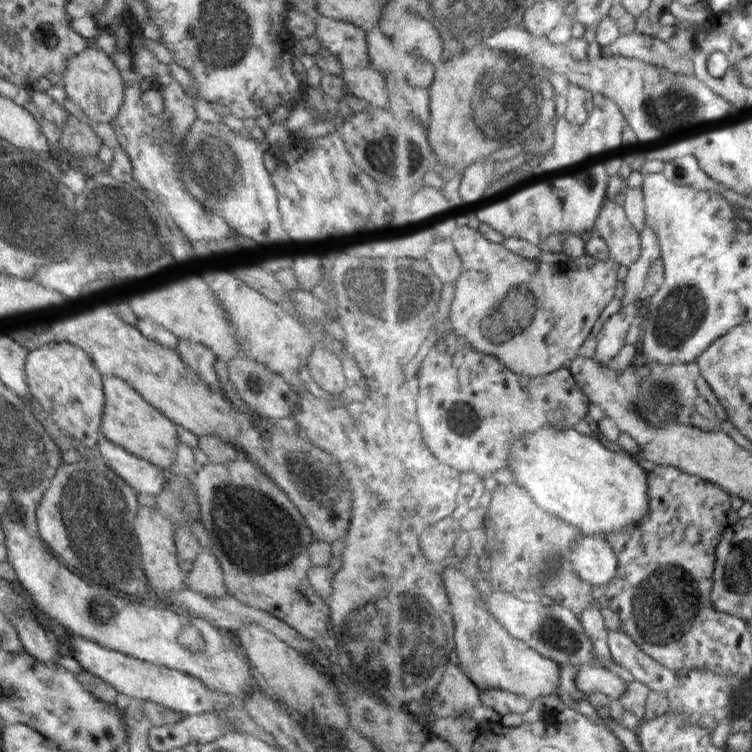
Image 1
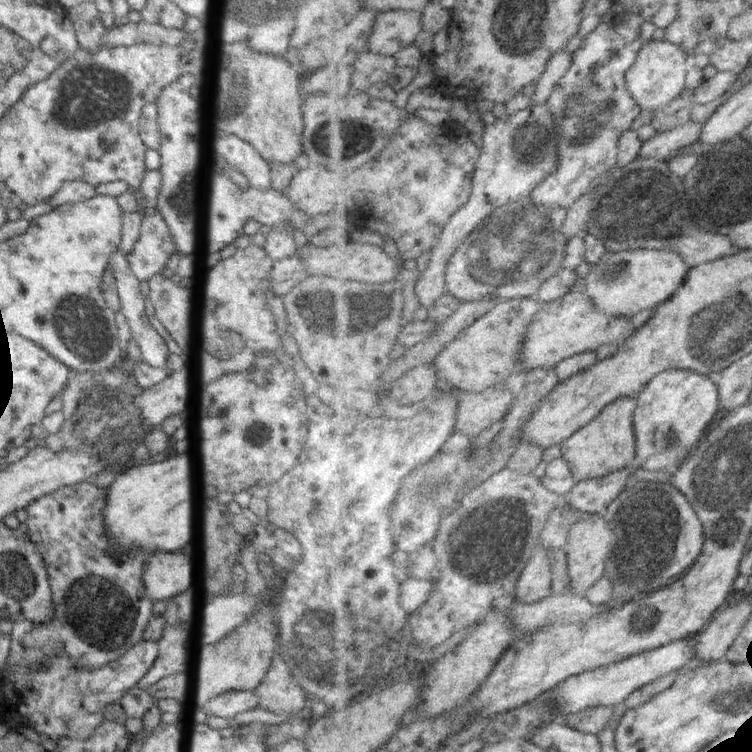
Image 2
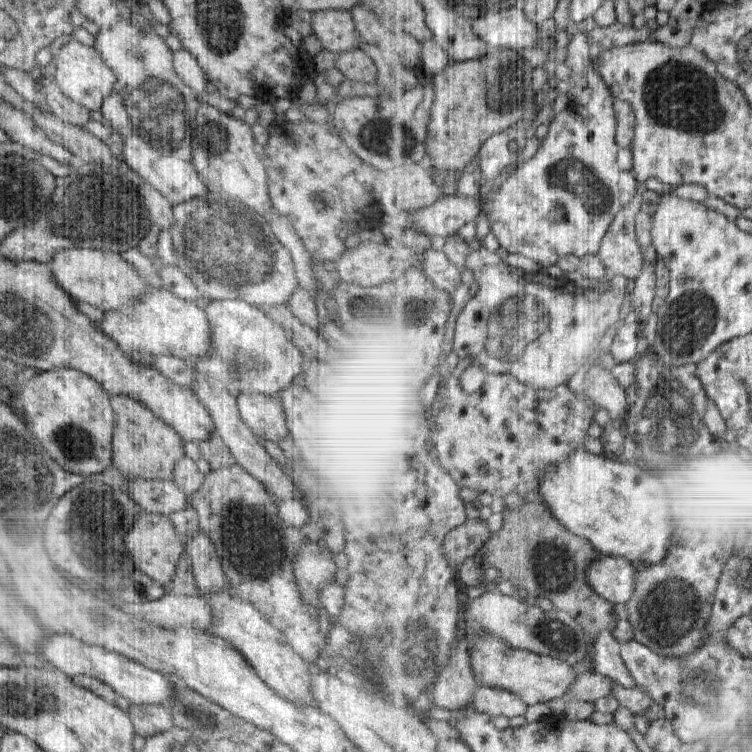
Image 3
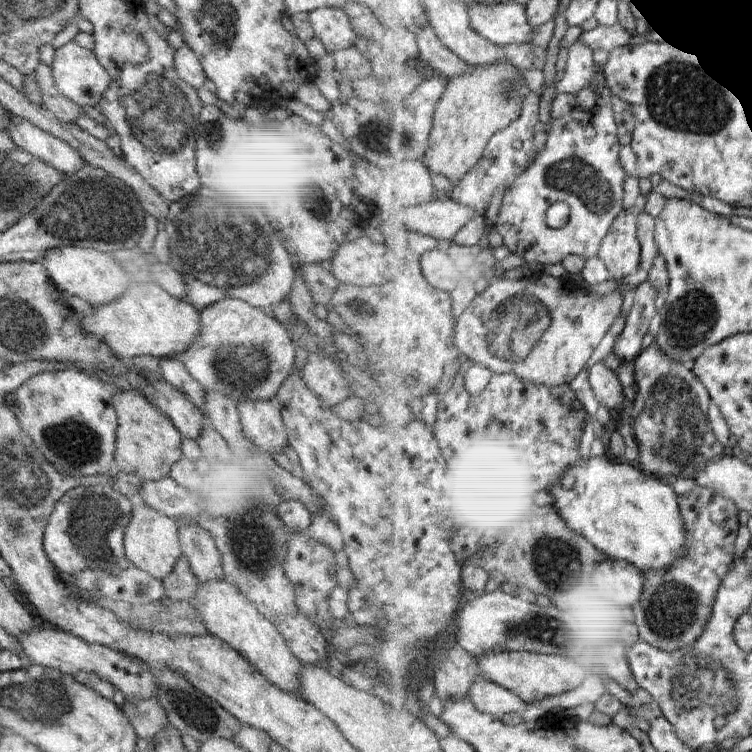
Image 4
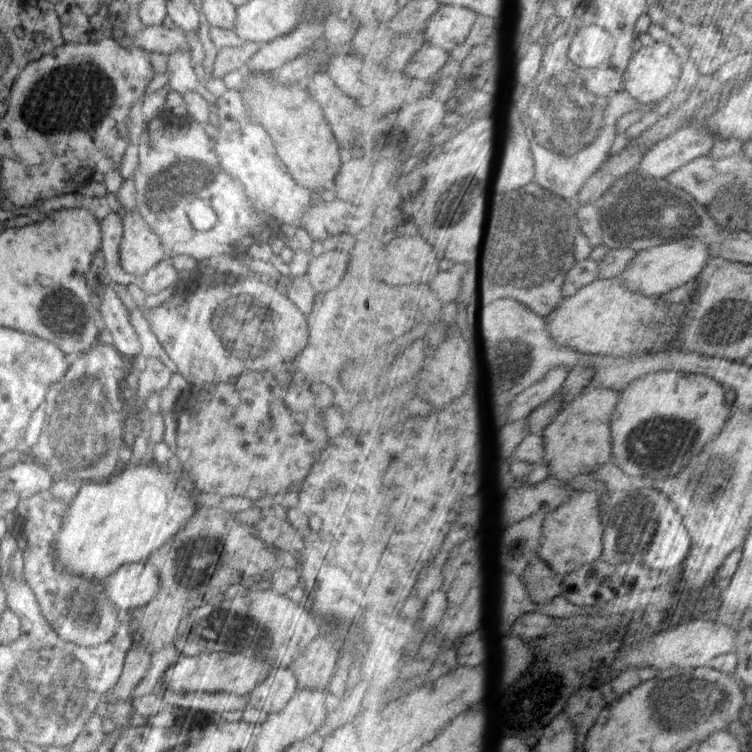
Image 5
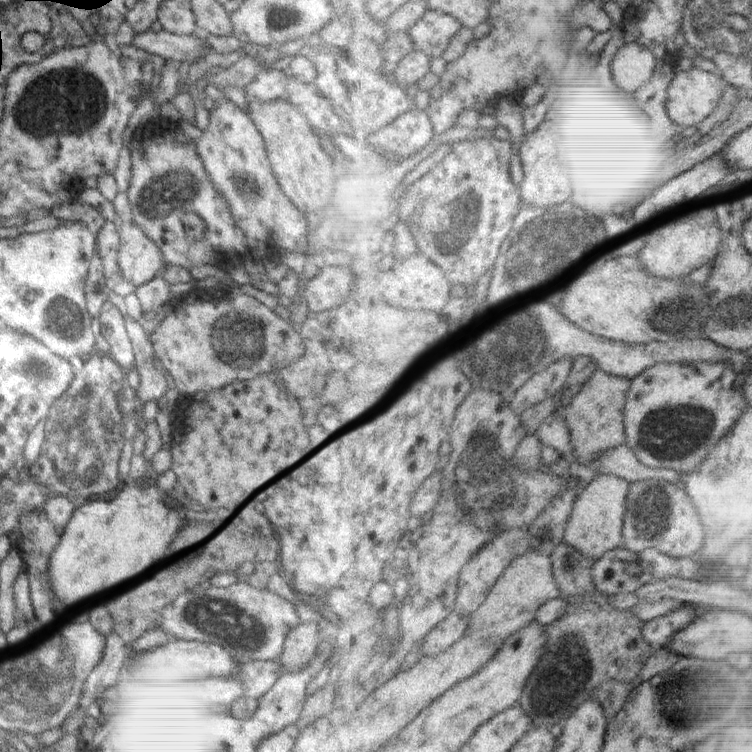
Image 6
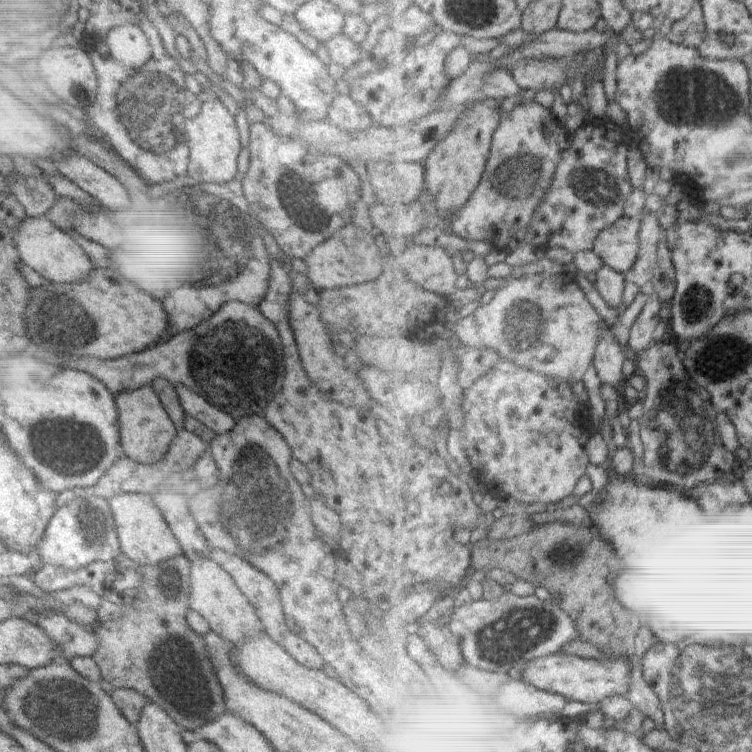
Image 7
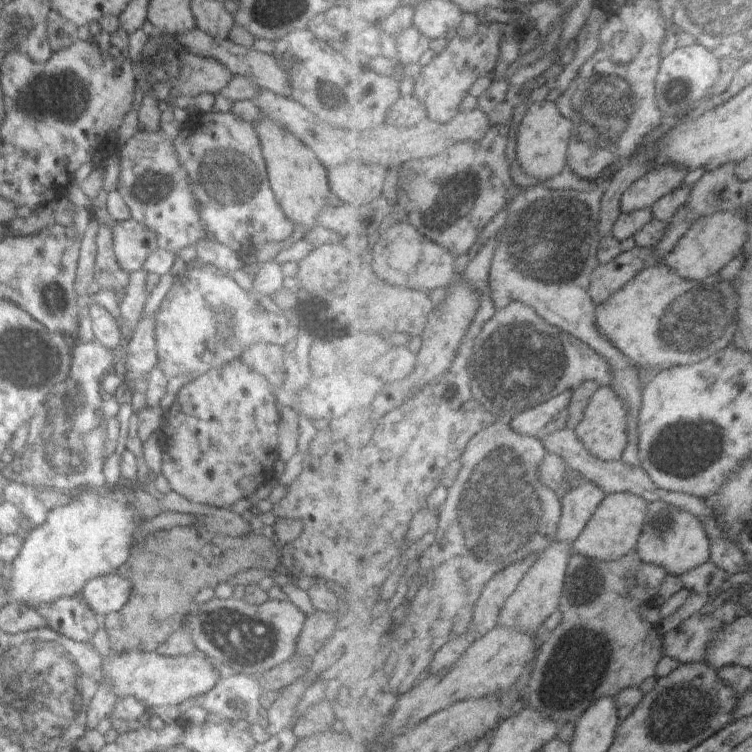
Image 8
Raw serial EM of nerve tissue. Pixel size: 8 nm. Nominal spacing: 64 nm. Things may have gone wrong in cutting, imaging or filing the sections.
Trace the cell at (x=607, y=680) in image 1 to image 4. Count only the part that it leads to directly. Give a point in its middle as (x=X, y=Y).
(x=595, y=688)

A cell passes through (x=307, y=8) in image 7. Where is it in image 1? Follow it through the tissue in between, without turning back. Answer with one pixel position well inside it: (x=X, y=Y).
(x=348, y=42)

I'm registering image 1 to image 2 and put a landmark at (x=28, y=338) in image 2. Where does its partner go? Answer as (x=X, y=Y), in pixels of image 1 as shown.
(x=733, y=323)

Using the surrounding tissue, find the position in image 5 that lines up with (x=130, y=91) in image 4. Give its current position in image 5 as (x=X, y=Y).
(x=594, y=90)

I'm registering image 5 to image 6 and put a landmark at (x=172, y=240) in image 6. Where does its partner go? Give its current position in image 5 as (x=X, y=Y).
(x=174, y=229)

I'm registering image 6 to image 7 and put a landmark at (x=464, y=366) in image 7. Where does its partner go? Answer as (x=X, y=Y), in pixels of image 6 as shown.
(x=295, y=379)

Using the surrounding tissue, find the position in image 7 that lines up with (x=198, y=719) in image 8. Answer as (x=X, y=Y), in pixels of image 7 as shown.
(x=553, y=719)

